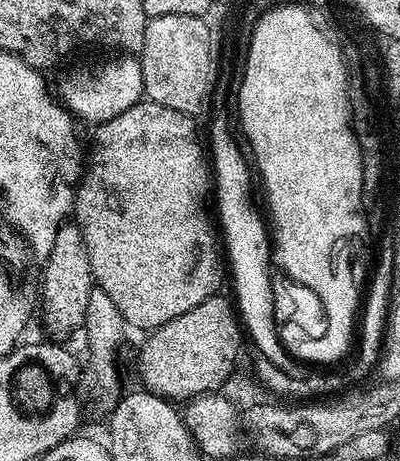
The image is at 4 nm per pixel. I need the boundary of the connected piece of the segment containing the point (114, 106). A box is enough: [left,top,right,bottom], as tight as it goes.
[60,56,145,124]

